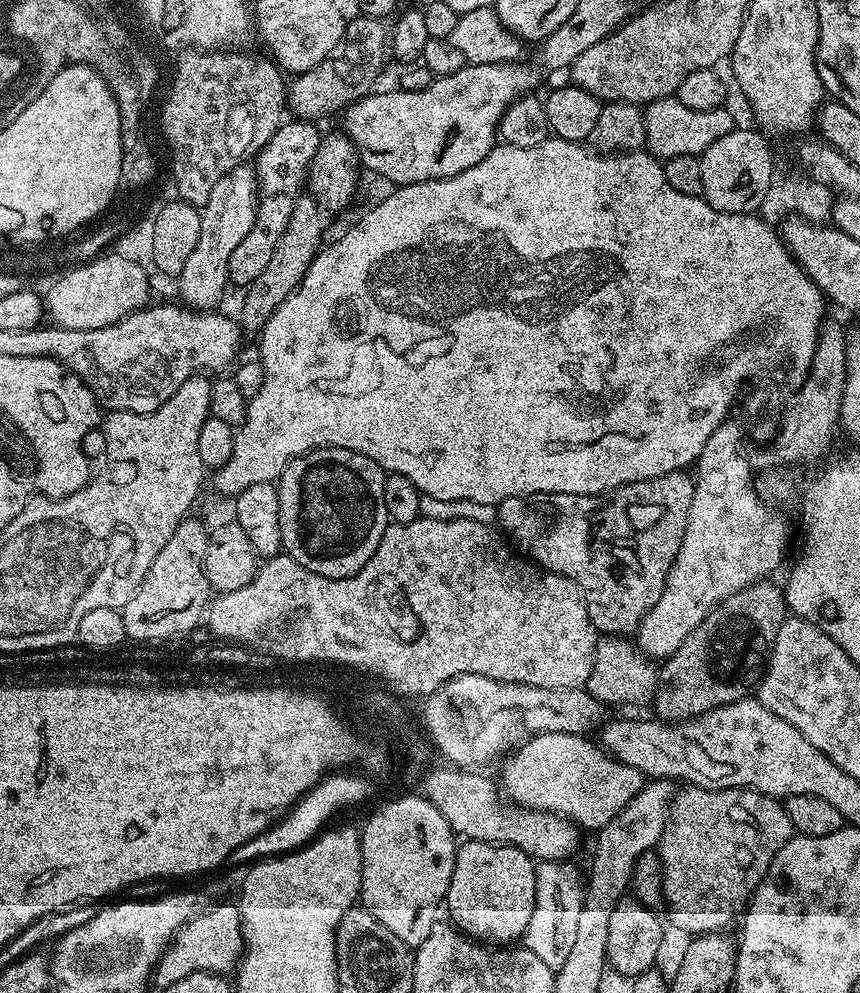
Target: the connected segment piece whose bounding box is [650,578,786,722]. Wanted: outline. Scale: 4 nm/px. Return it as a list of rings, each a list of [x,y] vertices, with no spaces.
[[[765,578],[748,588],[743,588],[738,594],[723,600],[710,614],[678,646],[678,650],[663,661],[658,672],[658,679],[651,697],[650,704],[656,707],[655,715],[664,722],[679,722],[693,720],[696,716],[706,714],[715,708],[733,704],[745,699],[748,692],[759,685],[768,657],[772,655],[774,638],[778,638],[778,630],[782,630],[782,622],[786,618],[784,589],[778,583],[771,584],[771,579]]]

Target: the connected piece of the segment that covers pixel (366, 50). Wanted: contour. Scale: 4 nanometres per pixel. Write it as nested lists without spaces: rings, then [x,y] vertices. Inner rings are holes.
[[[356,14],[344,25],[344,38],[340,47],[327,56],[318,66],[299,73],[296,80],[287,85],[286,108],[293,117],[309,122],[320,122],[331,112],[339,113],[348,105],[367,96],[377,87],[376,79],[390,61],[390,32],[383,19]],[[373,87],[373,88],[372,88]],[[340,108],[340,109],[339,109]]]

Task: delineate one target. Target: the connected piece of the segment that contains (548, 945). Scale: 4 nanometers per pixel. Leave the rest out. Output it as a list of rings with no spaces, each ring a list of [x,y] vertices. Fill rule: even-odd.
[[[540,862],[536,864],[536,913],[530,918],[530,926],[522,937],[523,947],[529,948],[534,954],[546,962],[554,970],[560,969],[562,962],[566,962],[566,956],[570,954],[570,946],[574,946],[574,938],[578,931],[578,910],[584,905],[584,893],[581,885],[576,885],[576,880],[564,869],[560,862]]]

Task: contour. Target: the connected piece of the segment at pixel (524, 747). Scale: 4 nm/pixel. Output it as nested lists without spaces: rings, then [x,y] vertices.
[[[544,732],[527,739],[515,749],[500,780],[498,776],[503,795],[507,799],[509,796],[513,805],[534,812],[553,812],[584,830],[604,828],[644,789],[646,777],[588,740],[583,735],[561,732]]]

